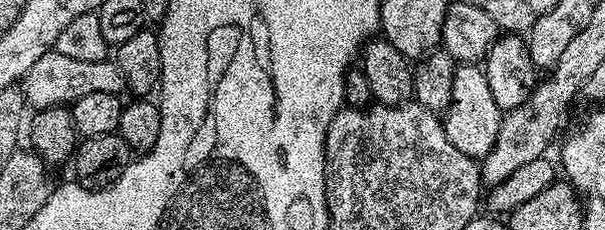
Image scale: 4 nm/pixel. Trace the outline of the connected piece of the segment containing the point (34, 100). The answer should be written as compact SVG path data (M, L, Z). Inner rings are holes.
M56 48L48 50L31 68L23 79L23 93L26 103L34 111L46 110L52 106L69 106L78 102L90 92L107 92L120 95L125 86L125 77L113 60L74 60L63 56Z

